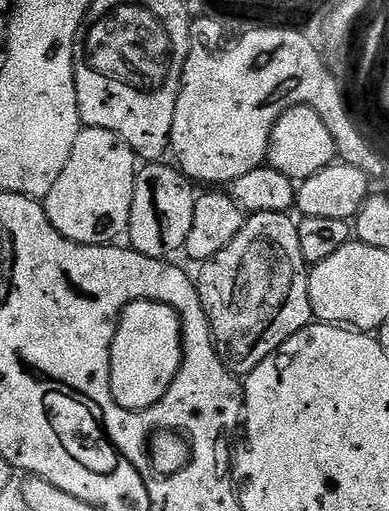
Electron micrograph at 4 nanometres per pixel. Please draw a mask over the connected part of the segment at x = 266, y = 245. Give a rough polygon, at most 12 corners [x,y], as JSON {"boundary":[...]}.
{"boundary":[[289,214],[248,215],[195,274],[217,355],[249,375],[314,321]]}

